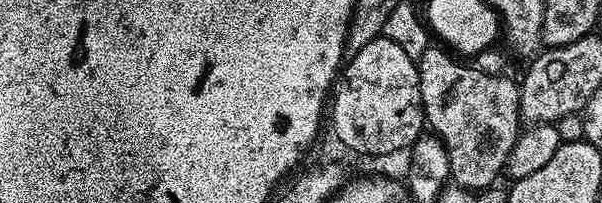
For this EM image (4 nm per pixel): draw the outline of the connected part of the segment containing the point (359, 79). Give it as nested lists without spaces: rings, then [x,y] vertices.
[[[384,36],[363,44],[344,63],[343,73],[331,98],[333,130],[337,138],[349,150],[357,154],[393,154],[396,150],[408,151],[426,129],[425,109],[419,96],[419,72],[417,62],[399,44]]]

